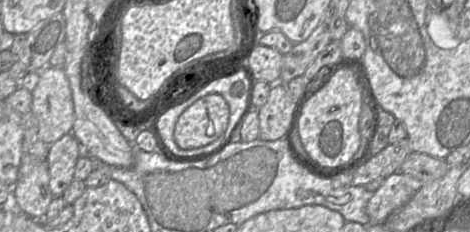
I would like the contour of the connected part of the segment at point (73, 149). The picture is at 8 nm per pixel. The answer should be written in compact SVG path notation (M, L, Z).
M72 133L65 134L49 146L47 164L50 174L49 187L53 197L63 196L74 180L75 166L84 153Z

